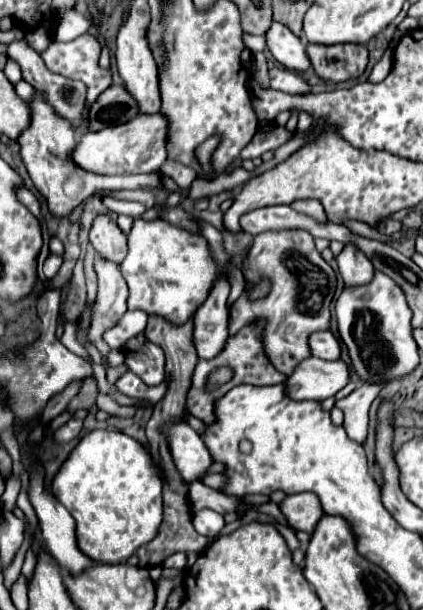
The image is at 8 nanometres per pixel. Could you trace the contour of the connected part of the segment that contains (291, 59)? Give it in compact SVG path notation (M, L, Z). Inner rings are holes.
M274 23L266 33L268 49L278 63L282 63L290 71L306 71L310 69L310 59L306 53L306 43L296 37L288 27Z

